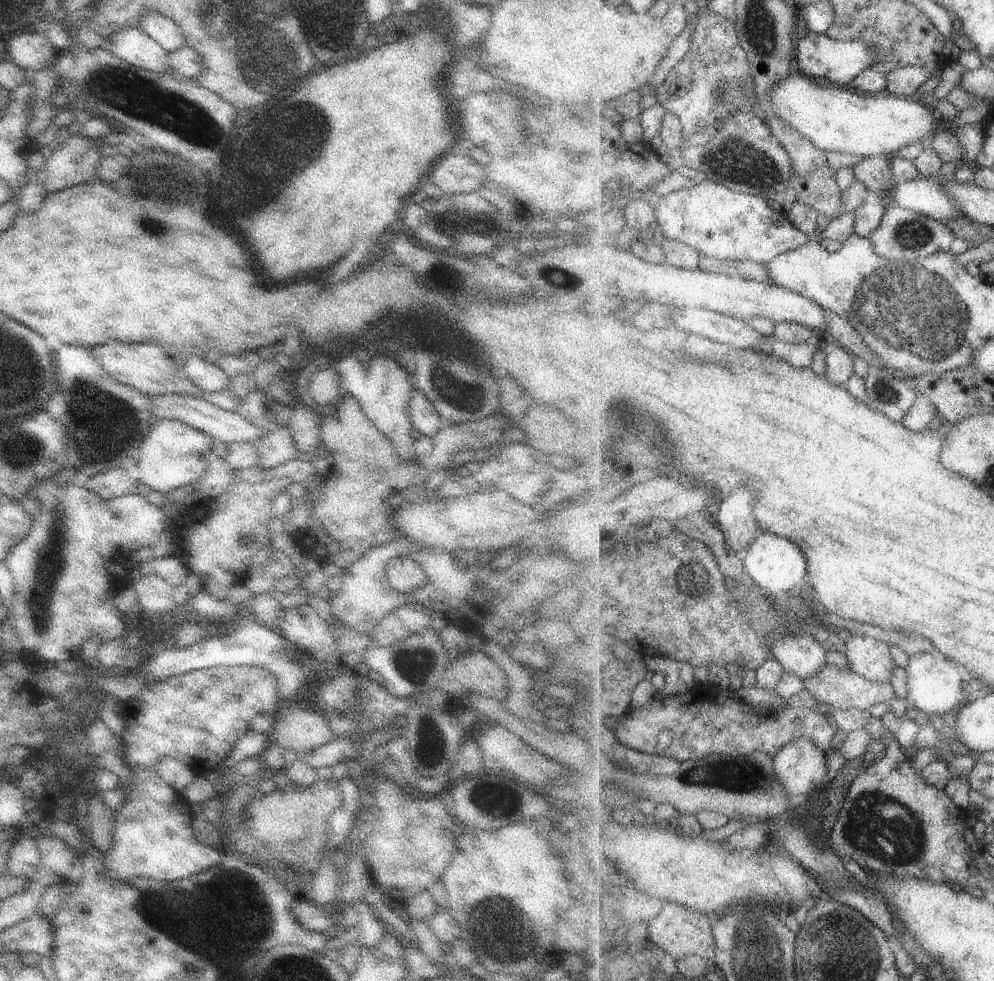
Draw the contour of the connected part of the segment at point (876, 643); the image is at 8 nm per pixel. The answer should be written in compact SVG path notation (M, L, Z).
M854 634L846 642L844 653L850 662L850 670L866 679L891 682L896 665L890 645L878 638Z

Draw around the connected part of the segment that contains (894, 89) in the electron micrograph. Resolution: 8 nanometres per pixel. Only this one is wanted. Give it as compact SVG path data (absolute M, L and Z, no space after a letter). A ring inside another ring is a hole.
M909 65L908 67L899 67L896 71L888 73L887 76L890 94L911 98L913 94L917 96L920 88L936 74L927 67Z

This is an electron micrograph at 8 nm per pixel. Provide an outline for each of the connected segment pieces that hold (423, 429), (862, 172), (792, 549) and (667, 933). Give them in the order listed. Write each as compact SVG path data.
M417 388L409 405L409 414L416 435L432 438L444 428L444 418Z
M879 155L866 157L853 171L856 180L866 184L874 198L884 202L889 200L889 188L892 189L898 182L892 168L891 159Z
M762 524L758 528L758 538L746 548L743 564L745 565L746 575L751 578L753 583L776 595L782 595L784 592L792 590L798 591L806 586L804 580L806 580L808 570L810 570L806 554L798 544L794 544L788 538L766 532L762 528Z
M666 904L662 908L662 912L650 920L648 930L650 930L650 938L664 948L668 954L674 956L677 962L688 956L700 956L712 960L718 951L718 944L714 934L715 926L712 926L712 920L707 915L702 915L678 904Z

